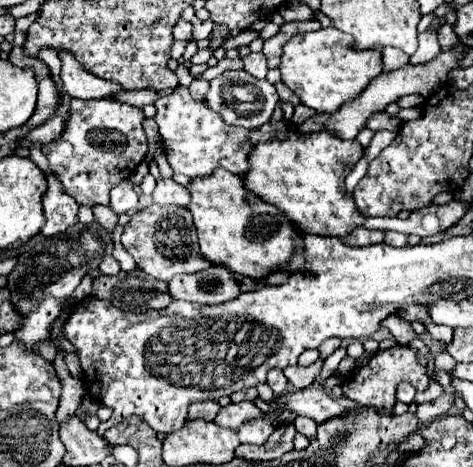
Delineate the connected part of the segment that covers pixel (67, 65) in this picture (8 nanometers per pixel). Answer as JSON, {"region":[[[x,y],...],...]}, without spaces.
{"region":[[[59,51],[59,59],[61,59],[61,81],[65,95],[77,99],[105,99],[111,93],[121,91],[121,87],[115,81],[91,75],[71,55],[71,51]]]}

